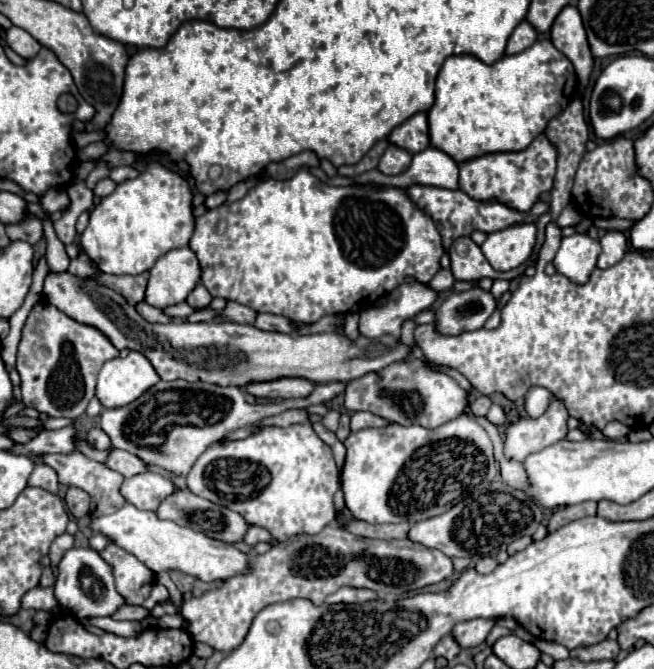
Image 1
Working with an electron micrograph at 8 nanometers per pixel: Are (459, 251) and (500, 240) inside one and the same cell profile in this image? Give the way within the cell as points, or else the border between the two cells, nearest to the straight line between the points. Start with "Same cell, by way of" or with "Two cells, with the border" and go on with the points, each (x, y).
Two cells, with the border (480, 246), (483, 255), (485, 255), (495, 271), (508, 272), (524, 265)

